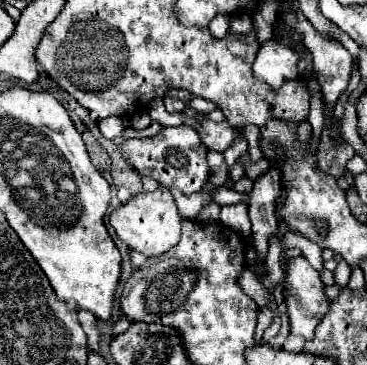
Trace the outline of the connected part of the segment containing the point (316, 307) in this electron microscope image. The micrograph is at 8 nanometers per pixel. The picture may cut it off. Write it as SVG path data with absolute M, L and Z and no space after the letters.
M292 257L288 259L284 267L284 283L282 283L282 293L288 309L288 319L290 319L290 331L294 335L300 335L304 339L314 337L314 327L320 323L322 315L330 309L330 301L326 301L324 295L324 283L320 281L318 271L306 261L306 257Z

